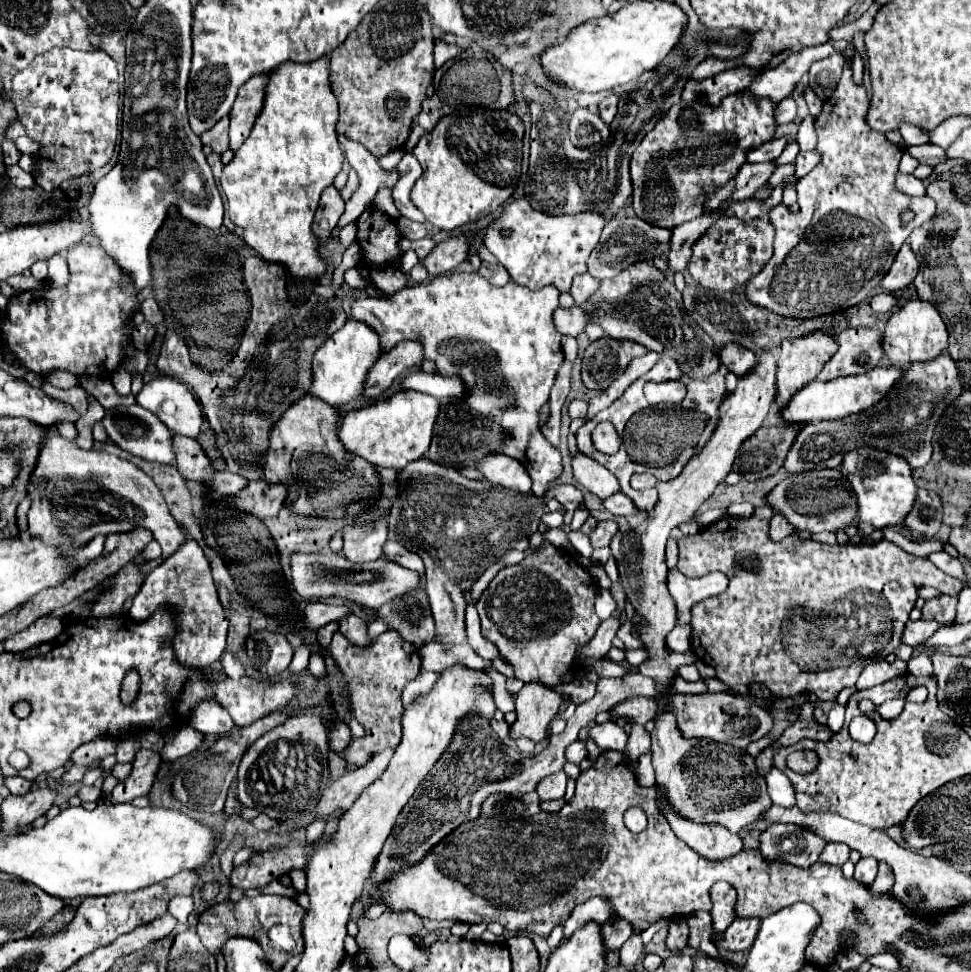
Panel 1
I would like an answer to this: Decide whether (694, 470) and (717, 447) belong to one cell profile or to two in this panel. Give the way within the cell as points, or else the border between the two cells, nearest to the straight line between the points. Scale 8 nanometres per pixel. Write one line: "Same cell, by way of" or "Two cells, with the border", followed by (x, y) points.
Same cell, by way of (708, 462)

